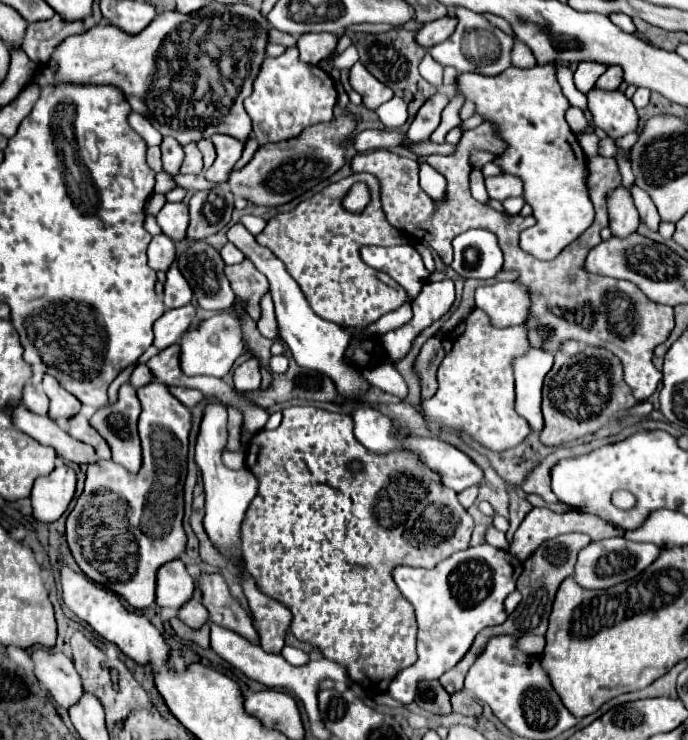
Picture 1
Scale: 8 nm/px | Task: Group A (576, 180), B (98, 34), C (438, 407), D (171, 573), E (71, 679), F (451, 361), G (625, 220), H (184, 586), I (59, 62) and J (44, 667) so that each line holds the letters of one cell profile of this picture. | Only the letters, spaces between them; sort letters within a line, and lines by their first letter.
A
B I
C F
D H
E J
G

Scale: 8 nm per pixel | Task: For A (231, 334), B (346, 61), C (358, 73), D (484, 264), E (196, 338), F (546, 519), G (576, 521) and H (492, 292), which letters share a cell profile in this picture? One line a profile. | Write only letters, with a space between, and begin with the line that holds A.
A E
B
C
D
F G
H

